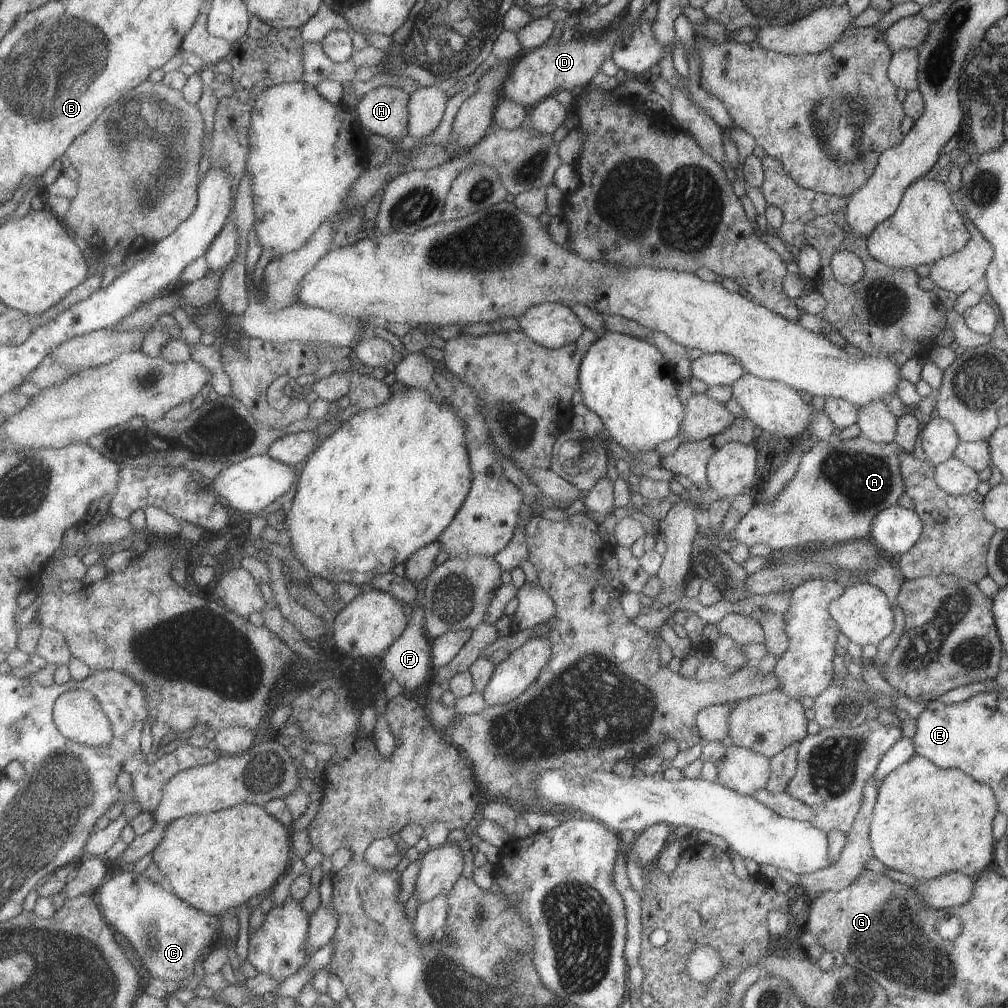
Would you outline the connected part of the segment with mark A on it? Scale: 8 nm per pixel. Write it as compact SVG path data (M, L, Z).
M861 434L845 440L839 439L835 444L819 441L812 447L805 448L800 456L797 470L788 483L785 483L772 500L754 502L730 532L729 540L736 540L737 543L748 547L761 543L779 551L869 539L875 515L887 507L897 505L900 496L905 492L906 484L899 468L898 456L901 452L902 448L894 442L874 443Z

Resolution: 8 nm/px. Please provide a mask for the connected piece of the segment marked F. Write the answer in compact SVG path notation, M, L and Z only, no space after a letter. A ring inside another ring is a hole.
M423 578L423 580L416 585L417 600L415 600L415 604L412 605L407 628L404 634L389 647L389 650L383 656L384 668L391 672L396 682L402 686L404 692L409 694L409 696L413 696L417 690L421 690L421 686L427 682L429 672L431 672L432 641L428 638L424 630L426 614L424 613L423 604L420 603L425 596L427 584L427 578Z

